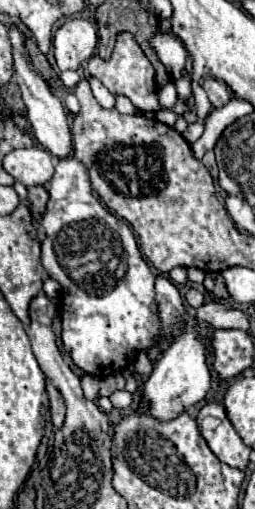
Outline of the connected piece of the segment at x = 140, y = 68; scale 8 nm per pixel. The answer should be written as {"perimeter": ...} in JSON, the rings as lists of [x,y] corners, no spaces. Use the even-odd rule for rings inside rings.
{"perimeter":[[[122,32],[118,36],[116,48],[112,52],[112,58],[110,60],[90,60],[88,62],[88,72],[94,78],[98,78],[112,94],[124,94],[124,96],[128,96],[132,100],[132,104],[138,110],[142,110],[144,114],[154,114],[158,110],[170,110],[170,112],[176,112],[176,114],[184,116],[186,112],[190,112],[188,102],[182,100],[182,98],[178,98],[172,108],[164,108],[158,102],[158,88],[156,88],[156,80],[154,80],[154,66],[150,64],[150,60],[144,56],[144,52],[140,50],[140,46],[136,44],[136,40],[128,32]]]}

